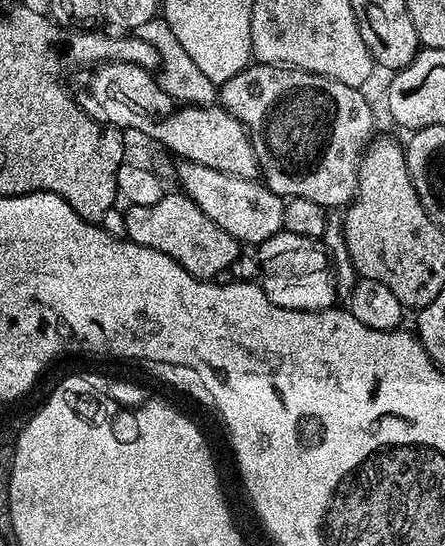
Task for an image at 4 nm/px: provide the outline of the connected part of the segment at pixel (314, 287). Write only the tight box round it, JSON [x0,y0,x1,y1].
[257,230,336,310]

